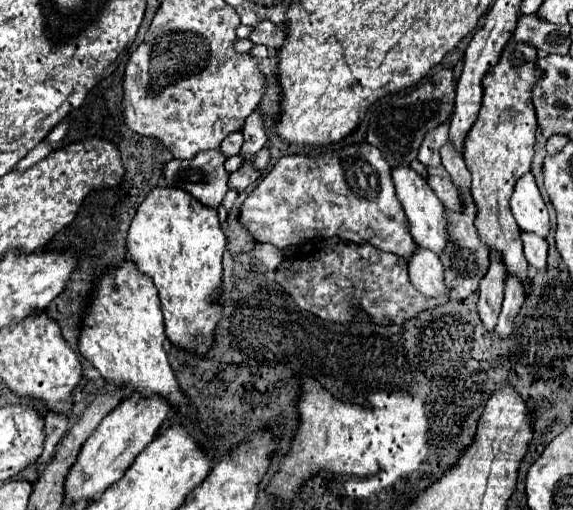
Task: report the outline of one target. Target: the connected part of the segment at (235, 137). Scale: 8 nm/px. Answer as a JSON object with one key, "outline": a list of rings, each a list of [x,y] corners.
{"outline":[[[237,131],[237,133],[231,133],[225,137],[225,141],[221,143],[221,151],[225,151],[227,157],[233,157],[241,151],[241,143],[243,143],[243,133]]]}

